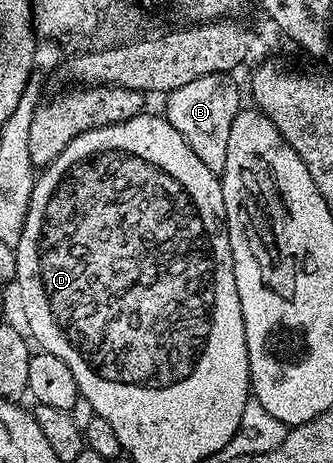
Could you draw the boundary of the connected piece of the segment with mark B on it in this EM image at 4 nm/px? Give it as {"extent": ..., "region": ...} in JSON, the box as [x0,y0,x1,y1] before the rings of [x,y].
{"extent":[165,74,240,165],"region":[[[222,74],[205,76],[196,78],[196,82],[188,82],[188,86],[180,86],[180,90],[172,90],[165,100],[166,121],[181,134],[201,161],[215,165],[218,160],[216,148],[225,149],[232,118],[240,110],[237,86]]]}

